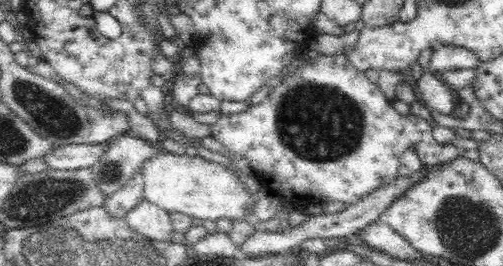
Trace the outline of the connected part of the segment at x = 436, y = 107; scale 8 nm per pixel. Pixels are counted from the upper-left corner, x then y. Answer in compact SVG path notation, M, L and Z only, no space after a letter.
M429 69L423 70L418 80L418 87L422 93L427 108L441 115L453 115L453 97L449 93L449 86L442 81L439 75L433 74Z

